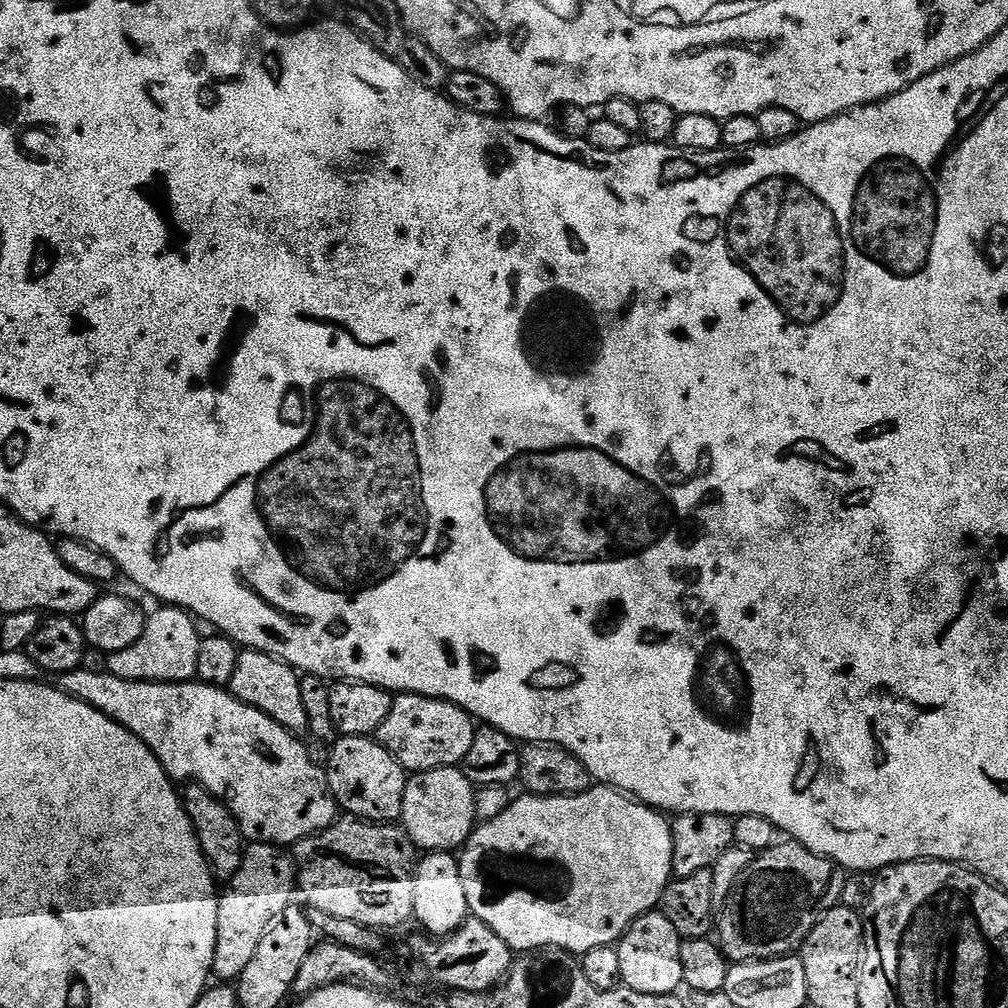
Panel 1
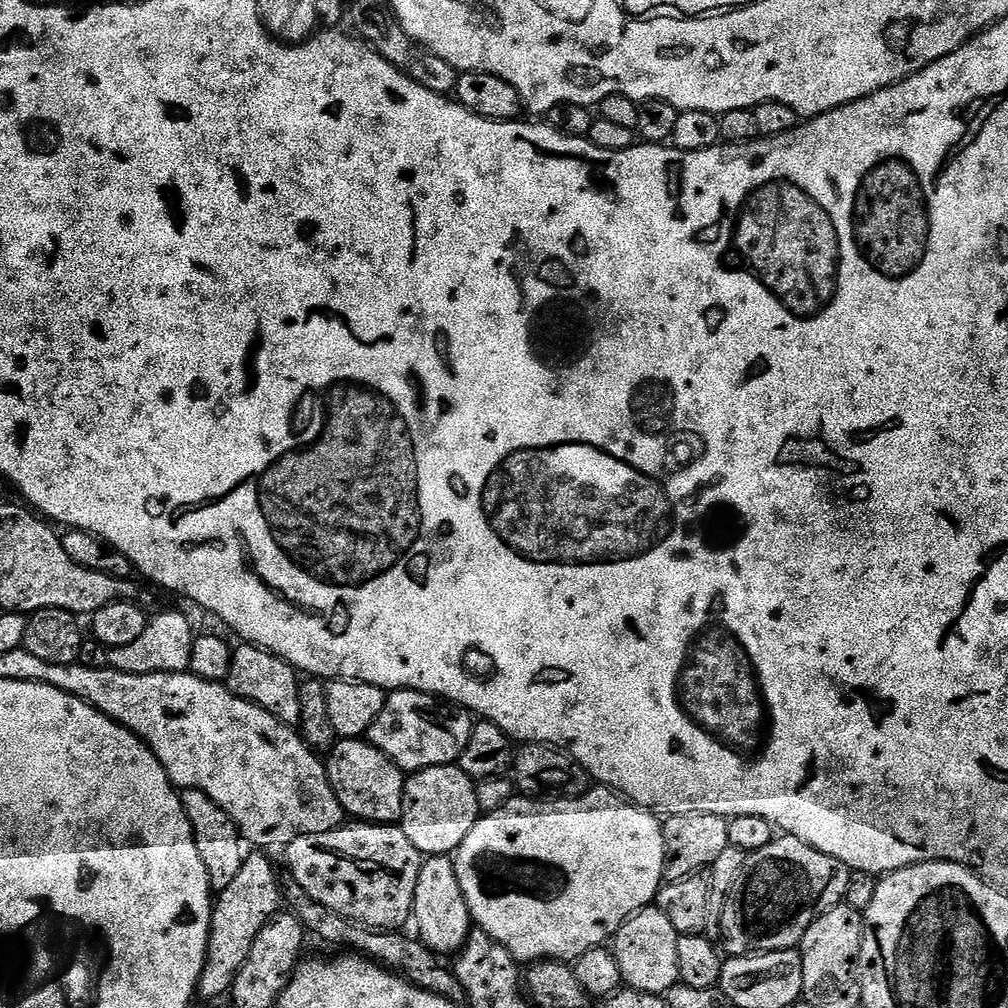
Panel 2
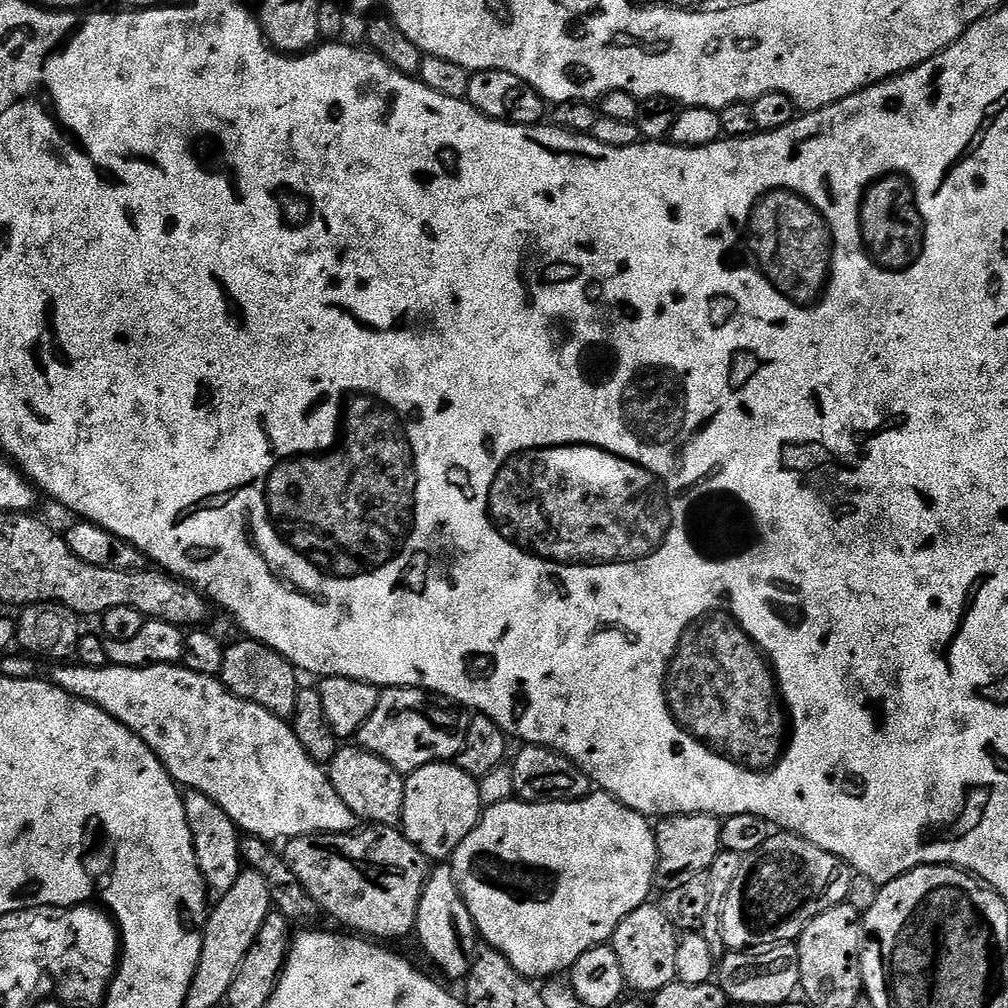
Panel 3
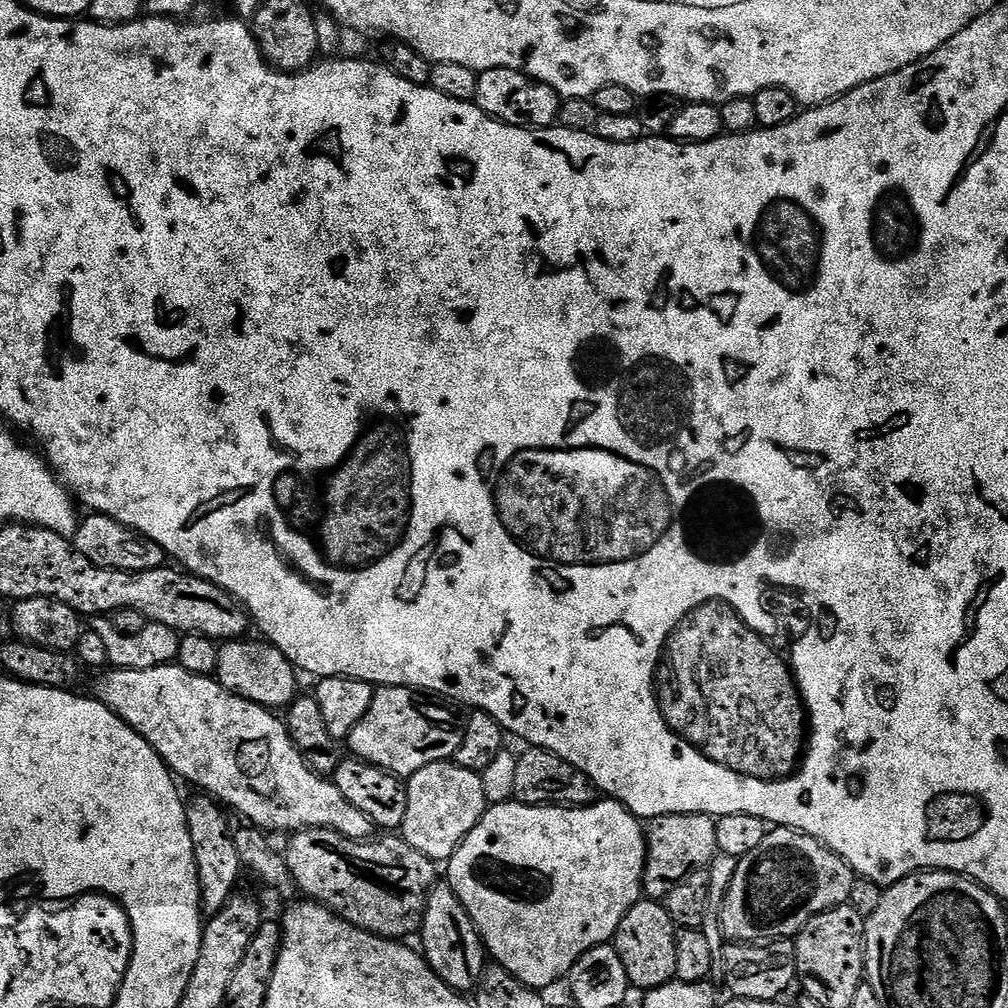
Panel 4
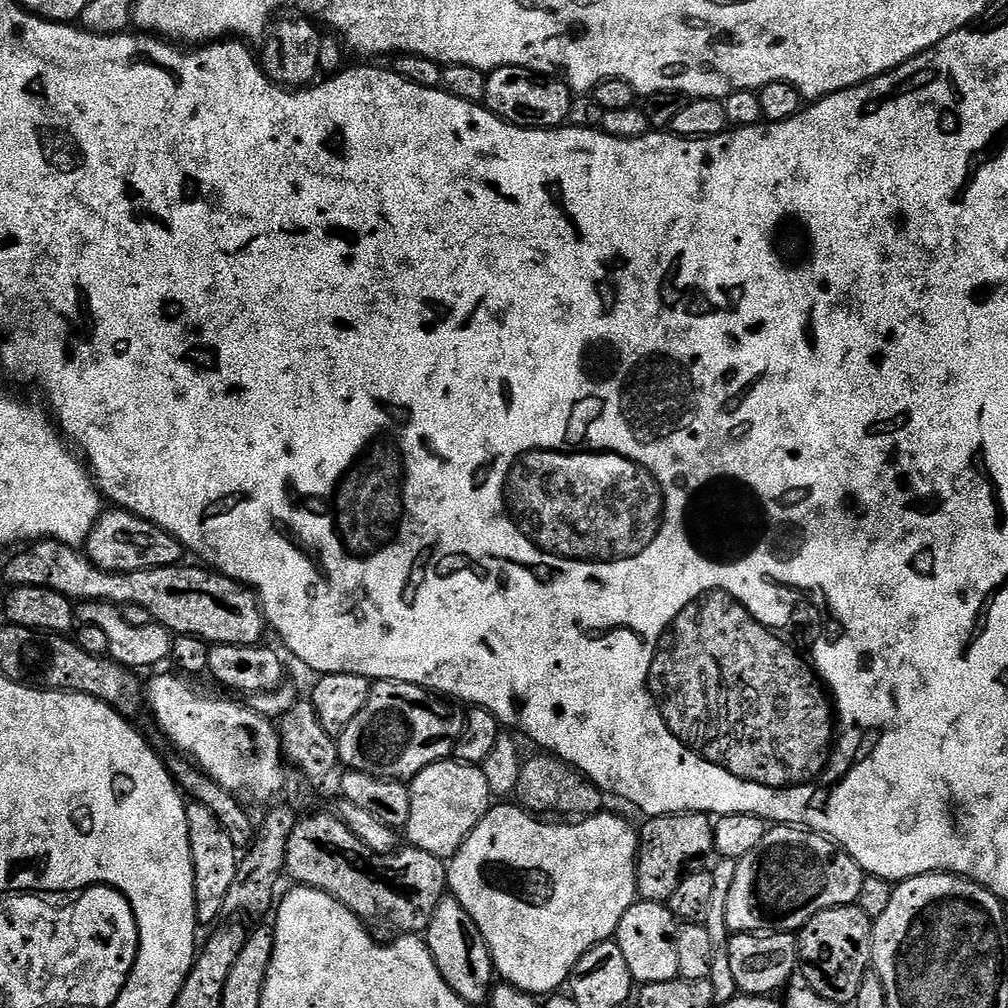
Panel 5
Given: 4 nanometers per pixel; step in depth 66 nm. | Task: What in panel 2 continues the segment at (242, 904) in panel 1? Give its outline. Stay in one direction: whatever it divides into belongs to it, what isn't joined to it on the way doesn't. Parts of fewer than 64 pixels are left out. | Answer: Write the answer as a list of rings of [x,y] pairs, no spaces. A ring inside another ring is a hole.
[[[248,854],[242,862],[242,870],[234,877],[234,882],[226,886],[224,892],[215,897],[212,905],[212,921],[210,922],[210,934],[208,935],[208,949],[206,950],[206,962],[202,966],[200,981],[196,987],[199,999],[216,1000],[219,996],[227,997],[234,986],[234,978],[238,978],[238,970],[242,970],[242,962],[250,955],[250,946],[254,946],[254,938],[258,938],[258,930],[270,922],[275,912],[282,908],[282,876],[276,873],[272,860],[268,854]]]

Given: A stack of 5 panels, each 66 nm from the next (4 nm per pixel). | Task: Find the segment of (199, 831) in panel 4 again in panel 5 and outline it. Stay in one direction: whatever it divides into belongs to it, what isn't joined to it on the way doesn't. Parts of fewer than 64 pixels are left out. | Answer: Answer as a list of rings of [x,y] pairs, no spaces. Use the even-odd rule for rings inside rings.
[[[195,802],[189,803],[187,809],[190,854],[194,862],[196,923],[200,926],[212,926],[225,915],[226,894],[230,894],[230,886],[234,886],[234,874],[238,874],[241,857],[234,842],[230,842],[229,836],[226,835],[226,830],[222,830],[222,822],[214,818],[214,810],[206,810],[206,806]]]

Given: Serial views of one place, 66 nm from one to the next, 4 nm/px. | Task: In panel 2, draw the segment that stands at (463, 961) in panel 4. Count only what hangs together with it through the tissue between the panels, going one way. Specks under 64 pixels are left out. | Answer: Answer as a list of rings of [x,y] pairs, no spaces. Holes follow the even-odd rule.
[[[451,855],[430,856],[420,865],[418,874],[418,890],[414,890],[414,906],[412,907],[414,925],[418,931],[418,939],[427,948],[441,957],[451,957],[459,953],[469,936],[474,931],[474,921],[466,906],[466,898],[462,894],[462,886],[458,886],[456,861]]]

